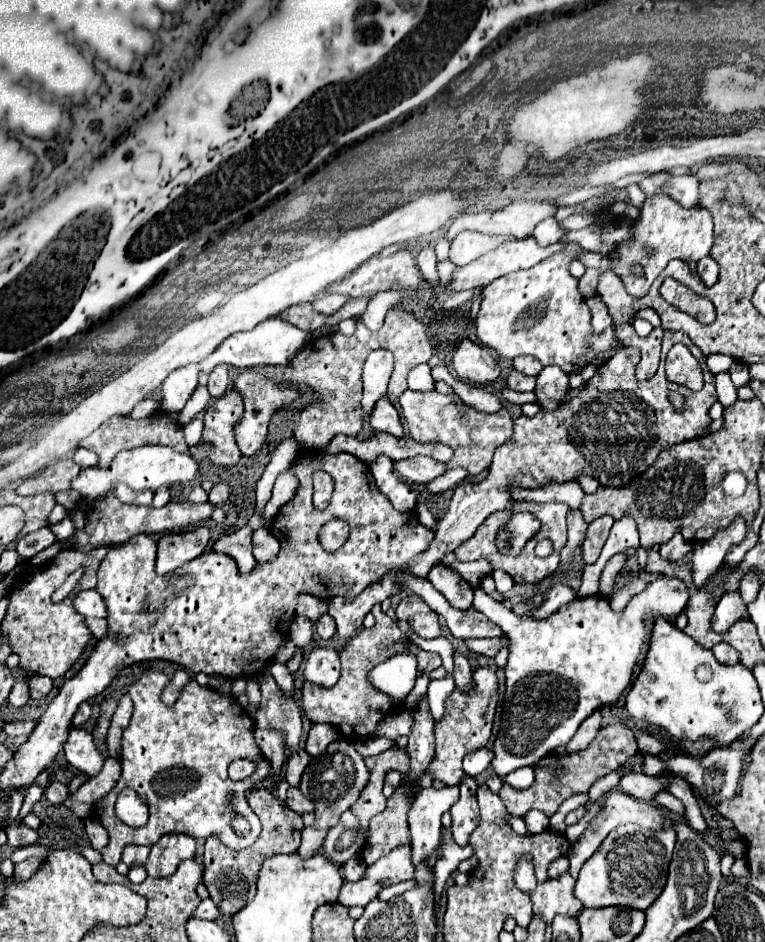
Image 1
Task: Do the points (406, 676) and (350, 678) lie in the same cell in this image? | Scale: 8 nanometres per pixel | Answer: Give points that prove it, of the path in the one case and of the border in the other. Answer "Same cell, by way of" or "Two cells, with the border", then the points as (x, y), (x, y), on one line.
Two cells, with the border (393, 704), (383, 692), (377, 691), (368, 682), (370, 670), (397, 653), (409, 651), (413, 652), (417, 658), (418, 670)

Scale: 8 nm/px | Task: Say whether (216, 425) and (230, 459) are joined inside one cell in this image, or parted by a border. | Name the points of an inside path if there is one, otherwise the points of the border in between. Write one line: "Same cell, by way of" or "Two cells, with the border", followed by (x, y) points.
Same cell, by way of (228, 441)

